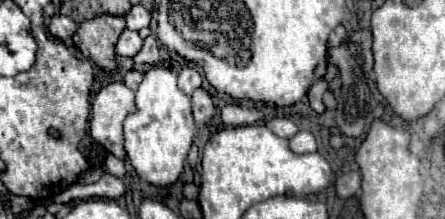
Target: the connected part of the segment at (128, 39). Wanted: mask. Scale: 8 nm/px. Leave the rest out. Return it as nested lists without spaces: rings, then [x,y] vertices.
[[[125,28],[123,34],[119,36],[119,42],[117,42],[117,46],[115,46],[115,52],[117,52],[119,56],[135,56],[135,54],[141,50],[141,46],[143,46],[141,36],[139,36],[137,32]]]

